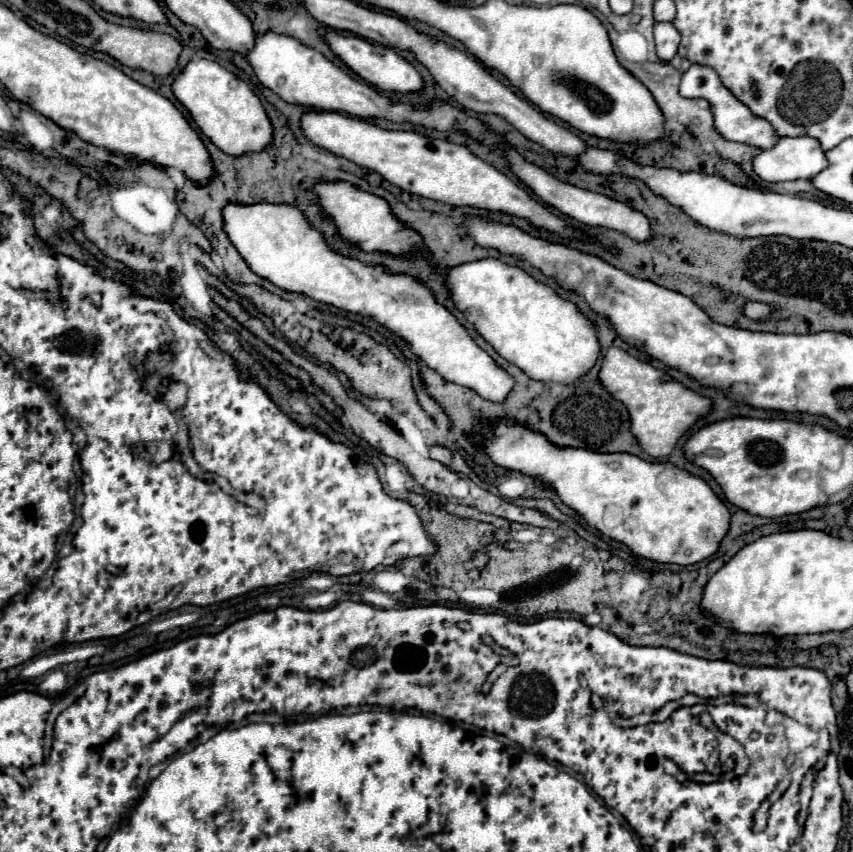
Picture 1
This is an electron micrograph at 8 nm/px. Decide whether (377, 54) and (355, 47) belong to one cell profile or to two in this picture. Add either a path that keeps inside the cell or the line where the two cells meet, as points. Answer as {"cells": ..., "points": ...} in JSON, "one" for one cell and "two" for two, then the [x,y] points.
{"cells":"one","points":[[363,56]]}

